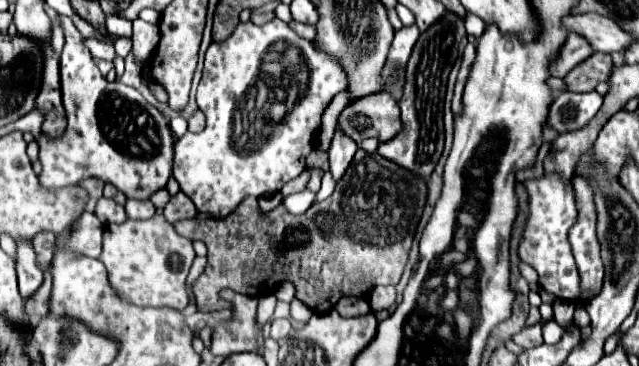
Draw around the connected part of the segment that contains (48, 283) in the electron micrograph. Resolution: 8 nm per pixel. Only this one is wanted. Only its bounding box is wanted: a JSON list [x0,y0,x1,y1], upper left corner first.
[26,270,52,316]

